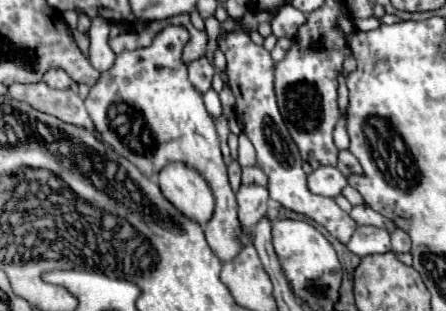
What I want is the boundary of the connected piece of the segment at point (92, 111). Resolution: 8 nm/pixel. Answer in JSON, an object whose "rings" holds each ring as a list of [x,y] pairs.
{"rings":[[[167,25],[153,37],[149,47],[119,53],[113,67],[103,71],[99,81],[91,87],[85,107],[103,141],[121,157],[133,161],[147,177],[157,175],[169,161],[183,161],[209,181],[217,203],[205,227],[205,237],[221,261],[231,261],[243,247],[235,239],[241,231],[235,193],[227,181],[227,167],[221,157],[215,123],[203,105],[201,93],[197,93],[187,79],[187,65],[181,59],[187,43],[189,31],[183,25]]]}

